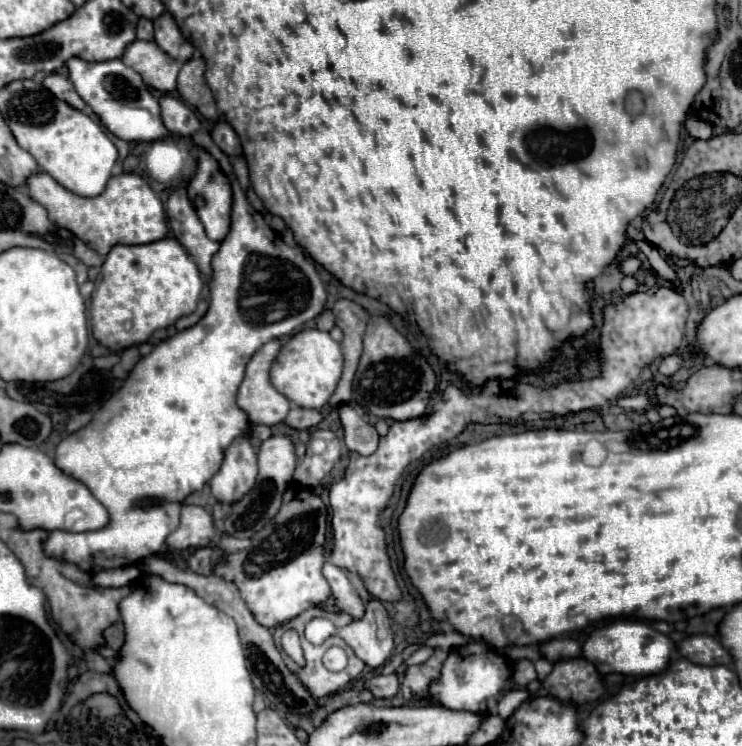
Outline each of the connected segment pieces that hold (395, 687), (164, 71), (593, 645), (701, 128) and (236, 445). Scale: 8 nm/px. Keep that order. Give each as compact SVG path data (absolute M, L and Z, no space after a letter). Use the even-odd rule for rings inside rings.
M388 674L388 676L376 676L368 682L368 688L370 692L376 696L376 698L392 698L396 696L396 692L400 690L400 680L396 674Z
M136 40L134 46L130 46L130 50L126 50L122 56L122 62L134 68L150 88L156 88L160 92L176 90L180 64L164 50L160 50L156 42Z
M616 620L604 628L594 630L582 644L582 656L596 666L600 674L632 674L632 676L650 676L664 670L670 662L674 644L664 634L656 632L648 624L636 620Z
M688 118L686 120L686 132L692 136L692 138L710 138L712 136L712 126L708 122L702 122L698 118Z
M236 438L226 454L218 474L210 480L212 496L220 504L236 504L242 500L256 482L258 476L258 454L248 438Z

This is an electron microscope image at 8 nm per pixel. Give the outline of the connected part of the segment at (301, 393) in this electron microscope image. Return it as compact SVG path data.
M306 328L294 334L292 340L288 340L282 346L282 354L278 354L270 370L270 378L274 386L278 386L278 390L282 390L286 398L306 408L324 406L334 394L340 374L342 374L340 344L334 342L328 332L320 332L316 328Z

